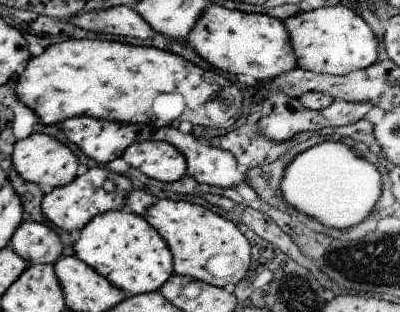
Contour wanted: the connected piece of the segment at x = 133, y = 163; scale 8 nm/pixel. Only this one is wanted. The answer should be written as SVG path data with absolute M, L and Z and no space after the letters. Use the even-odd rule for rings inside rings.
M159 140L137 142L125 151L123 158L130 167L139 169L143 175L173 183L187 174L185 156L170 143Z

